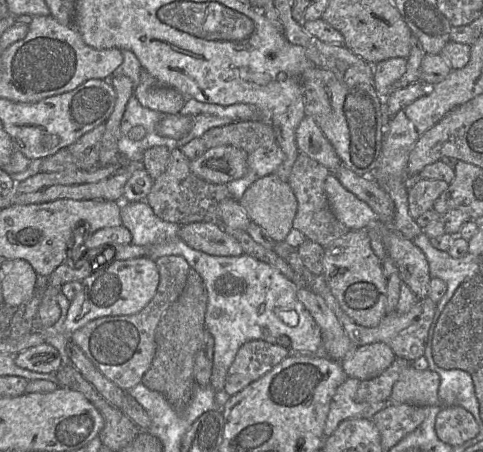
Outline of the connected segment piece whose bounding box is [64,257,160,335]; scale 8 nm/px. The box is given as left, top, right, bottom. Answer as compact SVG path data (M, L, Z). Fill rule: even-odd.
M149 257L118 260L82 281L83 289L74 297L64 321L68 335L88 322L106 316L133 315L141 311L154 297L159 285L156 261Z

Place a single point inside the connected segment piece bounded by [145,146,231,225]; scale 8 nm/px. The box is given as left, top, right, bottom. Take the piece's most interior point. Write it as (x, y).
(178, 196)

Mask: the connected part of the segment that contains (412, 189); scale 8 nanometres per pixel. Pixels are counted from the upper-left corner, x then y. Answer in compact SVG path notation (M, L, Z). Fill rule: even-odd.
M417 177L408 188L408 209L411 217L416 219L429 209L448 188L449 183L443 180L423 179Z

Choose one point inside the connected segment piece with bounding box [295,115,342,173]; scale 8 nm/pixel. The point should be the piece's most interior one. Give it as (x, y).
(310, 140)

